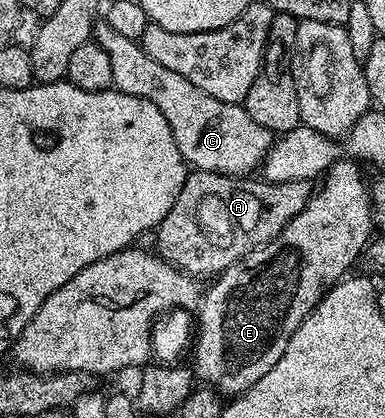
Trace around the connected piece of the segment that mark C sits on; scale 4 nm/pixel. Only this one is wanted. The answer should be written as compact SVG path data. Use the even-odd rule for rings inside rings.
M100 20L94 27L94 41L106 48L106 54L110 56L110 64L114 67L113 87L123 94L150 100L150 104L157 106L162 116L166 116L174 140L189 167L248 176L273 150L272 131L258 124L258 120L254 120L243 105L214 100L214 96L202 92L202 88L194 88L186 76L178 76L178 72L170 72L170 68L158 64L158 60L146 56L144 47L137 39L121 36L108 26L107 21Z

